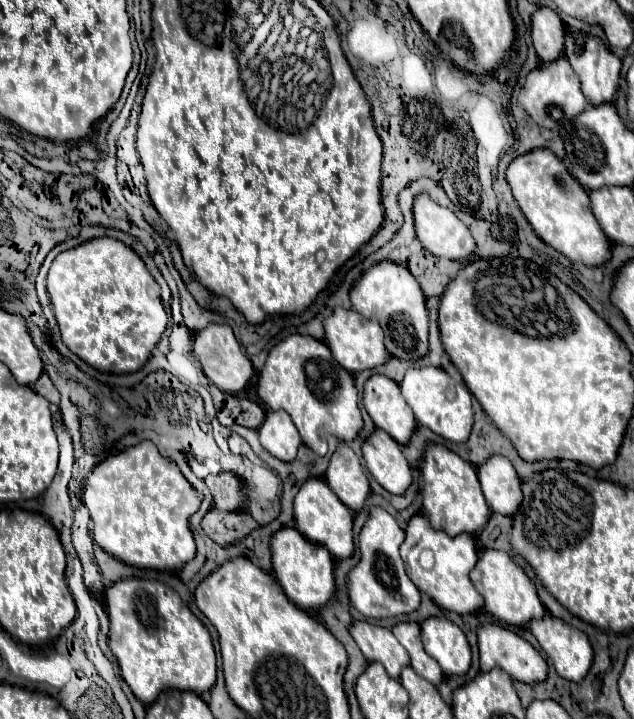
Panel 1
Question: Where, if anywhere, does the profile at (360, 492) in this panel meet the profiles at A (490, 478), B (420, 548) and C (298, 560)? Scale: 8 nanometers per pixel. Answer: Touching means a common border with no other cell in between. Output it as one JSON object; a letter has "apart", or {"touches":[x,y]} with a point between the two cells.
{"A":"apart","B":"apart","C":"apart"}

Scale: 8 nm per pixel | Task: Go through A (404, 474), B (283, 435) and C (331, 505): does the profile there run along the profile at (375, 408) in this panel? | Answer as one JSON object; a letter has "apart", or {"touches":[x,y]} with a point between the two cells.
{"A":{"touches":[389,435]},"B":"apart","C":"apart"}

